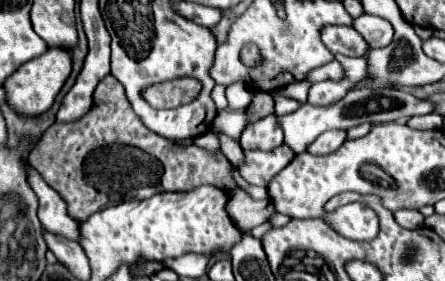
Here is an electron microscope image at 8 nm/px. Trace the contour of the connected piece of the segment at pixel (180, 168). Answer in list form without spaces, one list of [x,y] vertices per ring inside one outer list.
[[[107,75],[105,79],[99,81],[93,93],[93,107],[83,119],[75,123],[53,123],[43,133],[35,149],[29,153],[29,165],[35,167],[41,173],[41,177],[65,199],[69,215],[79,221],[87,219],[95,211],[101,211],[121,201],[147,199],[163,191],[187,191],[187,189],[195,189],[197,183],[209,183],[225,191],[237,189],[237,185],[229,177],[231,167],[223,155],[211,155],[199,149],[197,145],[191,145],[191,155],[189,155],[189,147],[149,131],[133,113],[131,105],[123,95],[121,83],[113,75]]]

